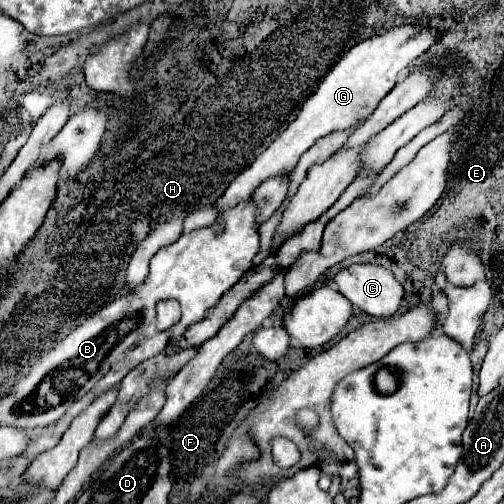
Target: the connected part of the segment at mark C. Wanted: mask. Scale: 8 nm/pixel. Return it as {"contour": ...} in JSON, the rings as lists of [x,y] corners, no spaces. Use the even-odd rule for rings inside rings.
{"contour":[[[351,264],[349,268],[339,270],[333,276],[333,282],[337,286],[337,290],[361,312],[375,316],[375,318],[383,318],[383,316],[393,316],[403,300],[403,286],[395,280],[393,272],[379,266],[379,264]]]}

